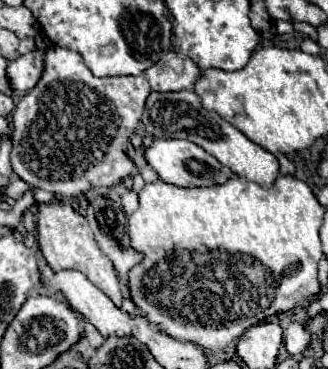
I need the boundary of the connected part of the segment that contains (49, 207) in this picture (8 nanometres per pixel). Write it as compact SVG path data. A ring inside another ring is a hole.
M36 202L38 214L36 214L36 230L38 230L38 246L42 256L46 258L48 266L52 270L80 270L88 276L92 284L96 284L104 294L110 296L110 300L120 306L122 304L122 292L120 292L120 280L114 272L112 262L100 252L92 230L84 216L80 216L70 204L50 204L50 202Z

